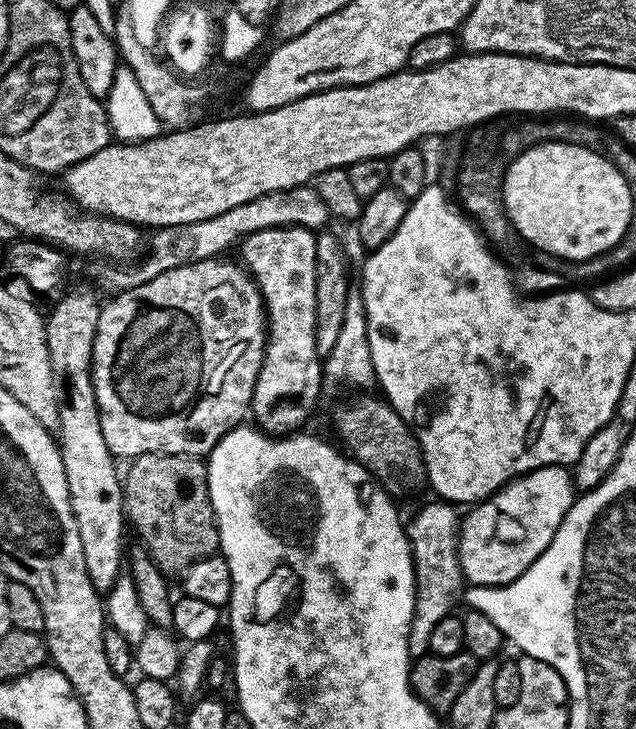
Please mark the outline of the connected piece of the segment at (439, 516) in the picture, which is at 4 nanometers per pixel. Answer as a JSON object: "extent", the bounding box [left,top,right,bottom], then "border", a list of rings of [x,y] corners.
{"extent":[408,503,465,658],"border":[[[451,503],[428,504],[416,516],[416,536],[420,539],[414,548],[416,566],[416,613],[412,619],[412,633],[408,639],[408,649],[413,658],[429,655],[430,633],[442,618],[446,618],[455,608],[456,595],[460,587],[465,587],[464,571],[460,569],[460,555],[456,553],[461,513]]]}

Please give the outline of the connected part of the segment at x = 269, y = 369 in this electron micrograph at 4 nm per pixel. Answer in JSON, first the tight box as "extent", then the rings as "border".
{"extent":[238,226,322,438],"border":[[[282,226],[251,232],[238,245],[239,259],[260,288],[268,340],[262,370],[254,386],[250,416],[255,427],[277,438],[296,434],[312,416],[320,396],[322,358],[316,349],[314,322],[314,258],[317,233],[302,226]]]}

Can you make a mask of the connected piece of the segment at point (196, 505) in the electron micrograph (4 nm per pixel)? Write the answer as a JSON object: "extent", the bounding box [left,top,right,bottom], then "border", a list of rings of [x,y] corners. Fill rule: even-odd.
{"extent":[123,452,220,574],"border":[[[151,452],[150,454],[142,454],[135,457],[131,461],[132,469],[129,470],[128,476],[123,477],[124,499],[126,501],[126,520],[136,532],[140,532],[139,543],[148,550],[148,557],[153,560],[160,568],[160,571],[165,574],[183,574],[191,564],[199,560],[206,559],[207,556],[217,555],[220,546],[220,535],[216,529],[216,515],[212,512],[212,503],[210,502],[210,494],[208,493],[208,465],[203,459],[195,456],[161,456],[159,452]]]}

